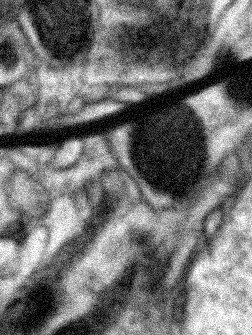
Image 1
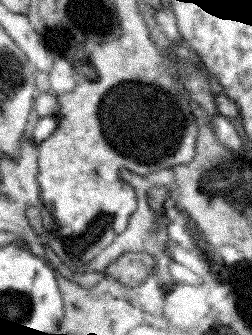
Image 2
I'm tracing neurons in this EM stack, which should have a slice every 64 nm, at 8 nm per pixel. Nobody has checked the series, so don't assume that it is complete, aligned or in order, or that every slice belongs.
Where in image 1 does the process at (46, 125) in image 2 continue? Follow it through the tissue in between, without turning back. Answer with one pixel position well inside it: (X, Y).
(133, 96)

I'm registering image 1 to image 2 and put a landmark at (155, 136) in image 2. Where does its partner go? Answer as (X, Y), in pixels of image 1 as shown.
(164, 166)

